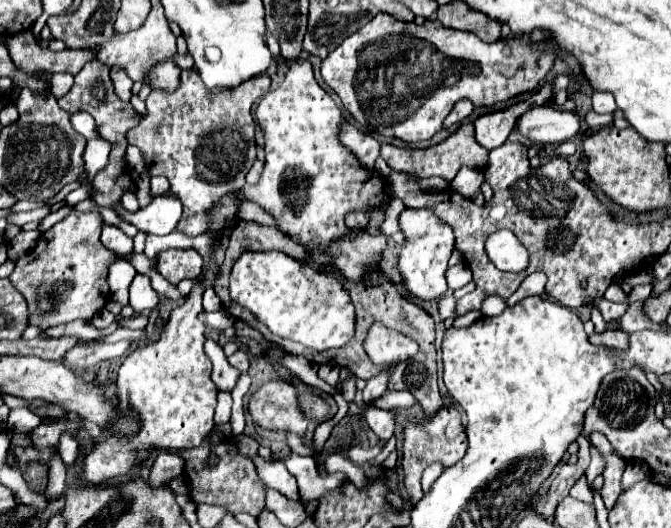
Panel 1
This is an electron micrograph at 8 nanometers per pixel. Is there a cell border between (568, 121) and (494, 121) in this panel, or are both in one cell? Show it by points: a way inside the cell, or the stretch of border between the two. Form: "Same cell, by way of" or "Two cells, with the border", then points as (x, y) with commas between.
Two cells, with the border (516, 125), (519, 116), (522, 116), (527, 110), (531, 110), (535, 106), (547, 104)

